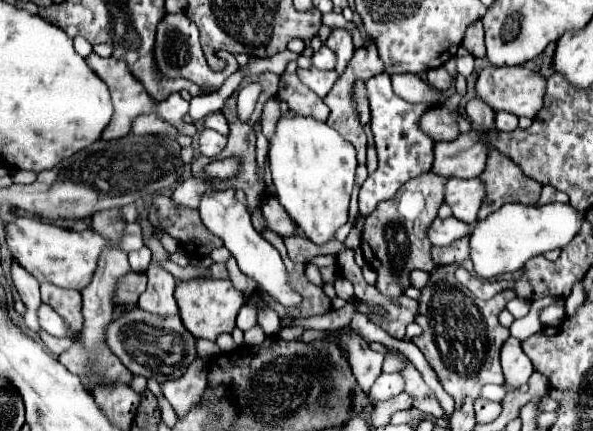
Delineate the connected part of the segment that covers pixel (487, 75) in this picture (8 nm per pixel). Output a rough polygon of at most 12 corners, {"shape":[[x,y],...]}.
{"shape":[[523,67],[481,69],[475,97],[534,118],[545,79]]}

